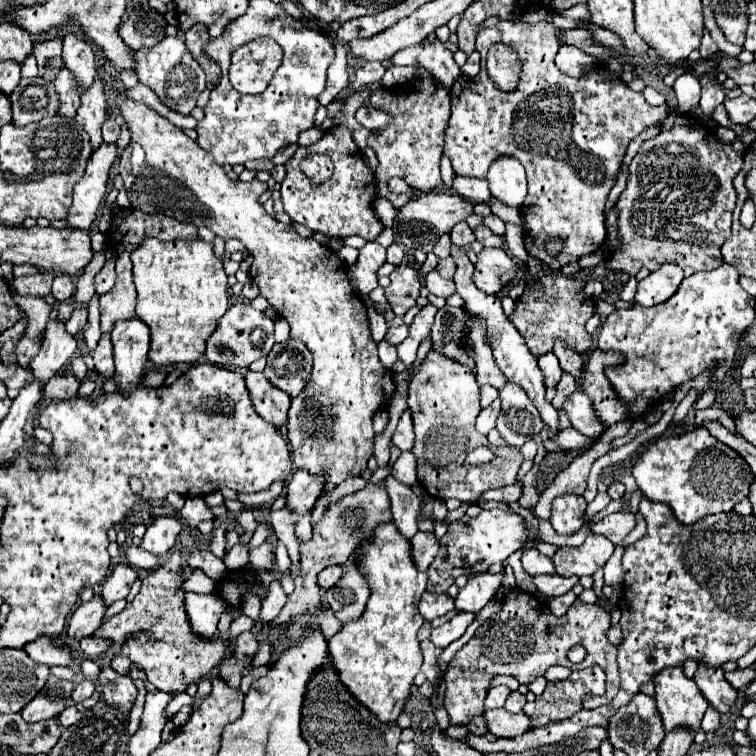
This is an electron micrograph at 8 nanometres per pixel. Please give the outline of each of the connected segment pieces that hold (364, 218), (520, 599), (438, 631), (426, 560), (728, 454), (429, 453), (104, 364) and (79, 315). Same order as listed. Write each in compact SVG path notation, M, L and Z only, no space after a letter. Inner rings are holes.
M334 126L326 130L324 136L308 148L300 146L284 166L286 166L286 178L282 182L280 192L282 192L284 210L294 222L334 238L346 238L356 234L366 240L374 240L380 236L380 232L384 230L384 224L380 222L374 210L374 200L376 200L374 172L362 160L362 152L354 144L352 132L346 126ZM306 154L324 154L332 158L334 174L330 176L328 182L312 184L312 180L300 170L298 156L306 156Z
M520 588L510 590L502 606L504 608L490 620L482 622L474 638L456 652L448 672L444 674L446 680L444 708L448 710L452 724L456 726L466 724L472 716L484 712L488 682L496 674L510 674L516 680L520 680L520 684L530 684L536 676L542 676L546 668L554 664L566 666L570 670L600 664L606 672L605 700L610 702L618 694L620 672L616 664L616 648L606 638L606 632L610 628L610 614L604 608L596 604L574 602L572 608L562 618L556 618L546 604L542 604L532 594L522 592ZM576 644L582 644L588 652L584 662L580 664L572 664L568 660L568 650Z
M466 612L466 614L456 614L450 622L442 624L440 628L432 628L430 642L432 642L434 646L438 646L438 648L446 648L450 642L458 640L458 638L466 632L466 628L468 628L468 624L470 624L472 620L474 620L474 614L470 614L470 612Z
M418 532L410 538L410 542L418 570L426 570L438 552L438 540L434 538L432 532Z
M706 428L674 438L660 438L634 464L632 476L652 502L664 502L682 524L694 524L708 514L730 512L734 504L748 498L754 474L748 462L730 446L716 440Z
M428 352L420 370L412 374L408 390L408 408L414 420L414 456L418 460L418 480L424 484L432 498L448 500L456 498L460 502L474 502L484 490L502 488L516 482L516 472L522 464L522 454L518 448L504 446L494 448L496 458L482 466L464 466L464 458L470 450L478 446L488 446L490 442L482 436L474 424L480 414L480 388L470 370L464 370L458 362L444 358L442 354Z
M102 334L98 348L92 352L92 358L94 358L94 368L96 368L98 376L110 380L114 376L114 356L112 356L110 334Z
M82 306L82 308L76 308L74 312L72 312L72 316L68 318L68 322L66 322L66 330L72 334L72 336L76 336L76 334L80 334L84 328L86 328L86 320L88 320L88 310Z

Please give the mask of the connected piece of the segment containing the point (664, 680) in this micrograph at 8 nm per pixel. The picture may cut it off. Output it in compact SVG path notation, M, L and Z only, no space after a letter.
M662 670L654 678L654 686L658 712L666 732L676 728L686 728L690 732L700 730L700 720L708 702L682 670Z

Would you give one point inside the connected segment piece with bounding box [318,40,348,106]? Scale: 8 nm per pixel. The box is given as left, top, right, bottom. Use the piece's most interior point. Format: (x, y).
(337, 80)

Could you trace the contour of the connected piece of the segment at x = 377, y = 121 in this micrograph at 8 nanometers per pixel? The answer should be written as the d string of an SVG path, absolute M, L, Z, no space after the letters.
M360 106L356 111L356 119L359 123L367 129L379 129L386 128L394 122L392 114L388 114L386 110L382 108L374 108L374 106Z

